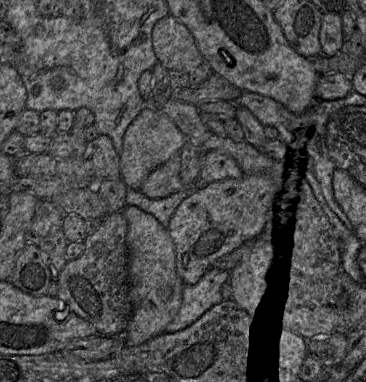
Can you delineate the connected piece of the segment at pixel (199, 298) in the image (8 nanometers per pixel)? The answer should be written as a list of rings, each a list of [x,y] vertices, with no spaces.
[[[211,267],[197,283],[184,284],[179,311],[163,333],[176,332],[190,326],[212,306],[219,304],[222,301],[221,287],[229,278],[230,271]]]

